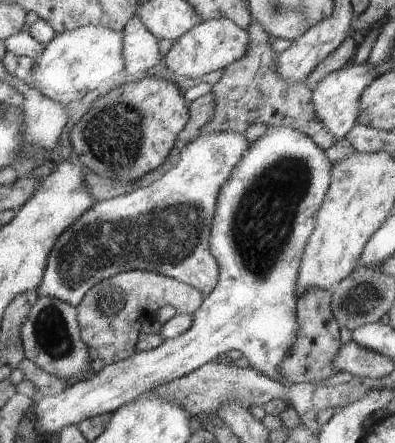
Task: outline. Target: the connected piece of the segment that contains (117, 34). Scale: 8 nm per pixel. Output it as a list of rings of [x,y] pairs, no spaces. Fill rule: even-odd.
[[[86,25],[85,27],[59,34],[47,45],[47,51],[37,60],[37,67],[33,69],[35,86],[45,95],[70,106],[70,102],[84,100],[90,92],[98,90],[104,82],[116,78],[120,72],[128,70],[125,57],[125,32],[108,27]]]

